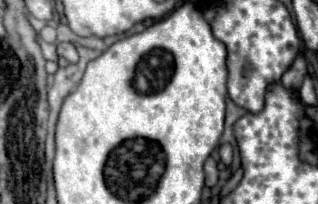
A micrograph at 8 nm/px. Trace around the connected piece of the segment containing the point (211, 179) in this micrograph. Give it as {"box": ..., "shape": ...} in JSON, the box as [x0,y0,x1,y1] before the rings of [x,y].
{"box":[204,158,218,188],"shape":[[[208,158],[204,164],[204,172],[206,172],[206,186],[212,188],[218,182],[218,168],[216,168],[216,160]]]}

